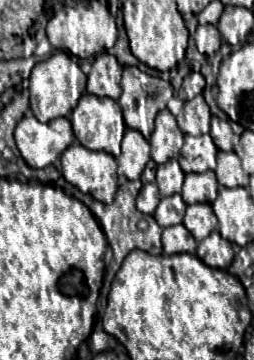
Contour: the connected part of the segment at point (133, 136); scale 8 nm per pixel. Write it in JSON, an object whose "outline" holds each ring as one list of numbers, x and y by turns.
{"outline":[[127,129,121,143,119,155,119,175,135,181,141,177,149,161,149,141,135,129]]}

